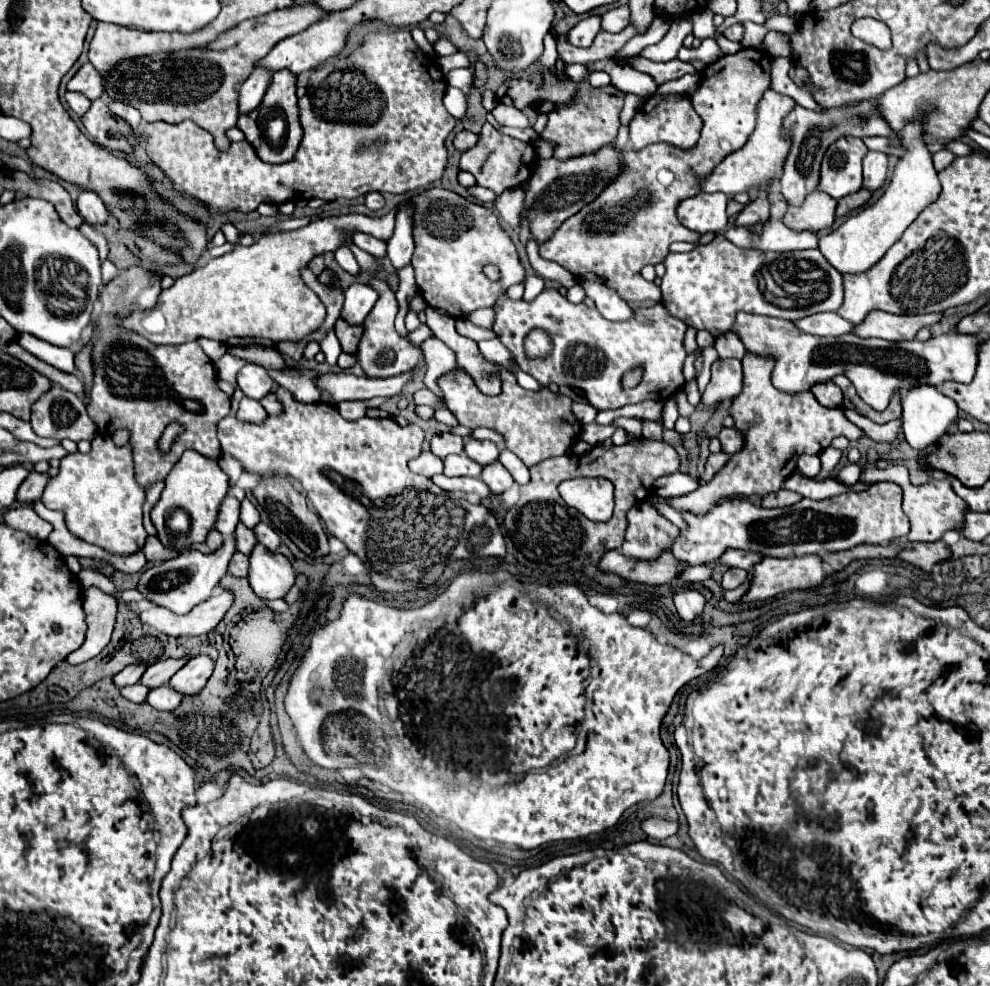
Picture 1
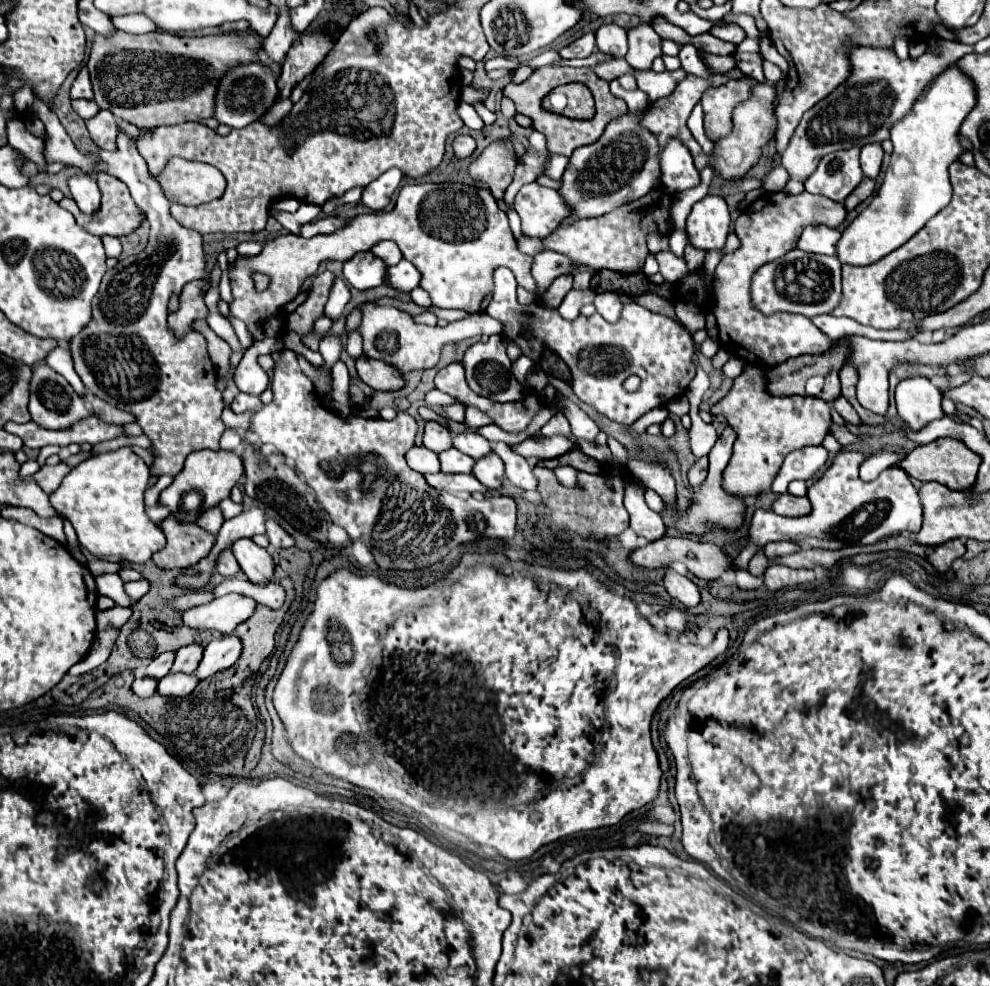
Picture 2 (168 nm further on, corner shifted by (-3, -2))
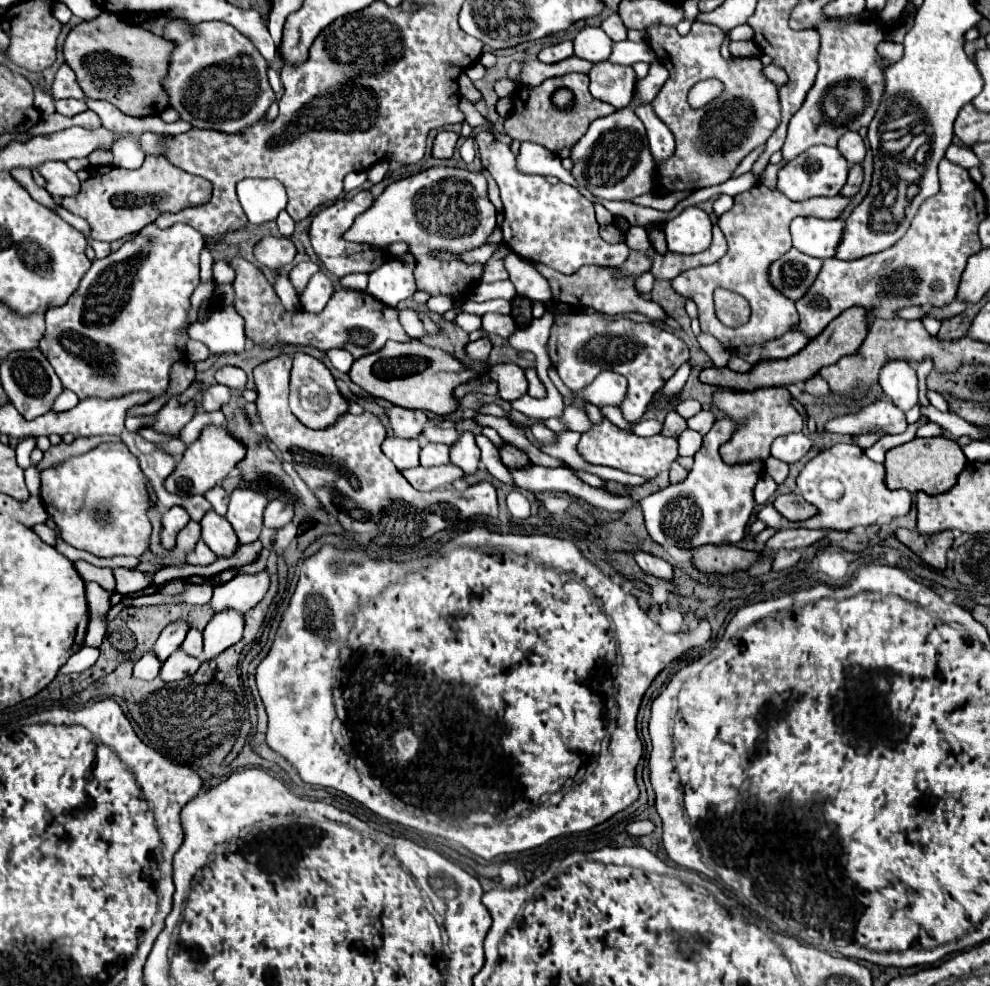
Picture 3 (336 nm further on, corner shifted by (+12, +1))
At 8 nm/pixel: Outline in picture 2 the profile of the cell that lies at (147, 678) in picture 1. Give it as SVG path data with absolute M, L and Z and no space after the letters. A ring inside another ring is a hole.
M189 644L189 646L183 646L177 650L177 658L175 658L175 664L171 668L171 672L187 672L187 674L193 674L203 658L203 644Z

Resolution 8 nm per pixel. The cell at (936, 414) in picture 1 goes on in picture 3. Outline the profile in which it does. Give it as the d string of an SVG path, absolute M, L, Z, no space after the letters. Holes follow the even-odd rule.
M888 361L880 371L880 387L902 411L912 409L918 403L918 379L908 361Z

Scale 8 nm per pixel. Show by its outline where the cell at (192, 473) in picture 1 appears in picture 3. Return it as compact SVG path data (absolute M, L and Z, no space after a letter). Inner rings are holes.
M206 427L202 431L200 439L194 441L192 445L188 445L186 453L176 463L176 469L164 481L164 487L170 493L204 495L206 491L216 487L222 481L222 477L226 477L234 469L234 465L244 459L244 455L246 455L244 445L240 441L236 441L232 435L228 435L228 431L224 427Z

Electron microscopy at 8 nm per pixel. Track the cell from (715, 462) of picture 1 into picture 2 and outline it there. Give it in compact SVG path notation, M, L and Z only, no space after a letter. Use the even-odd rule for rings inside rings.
M699 458L699 460L691 466L687 478L689 478L691 488L699 488L699 484L707 478L707 458Z

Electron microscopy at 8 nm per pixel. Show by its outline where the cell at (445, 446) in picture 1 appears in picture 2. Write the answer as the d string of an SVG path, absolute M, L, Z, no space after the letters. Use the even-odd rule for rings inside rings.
M425 422L425 430L423 430L423 446L433 450L433 452L443 452L447 448L451 448L451 434L447 428L443 428L437 422Z

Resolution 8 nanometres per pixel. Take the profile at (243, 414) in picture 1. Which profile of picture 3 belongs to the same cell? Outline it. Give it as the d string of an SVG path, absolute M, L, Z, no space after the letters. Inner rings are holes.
M210 385L206 391L204 391L204 397L202 397L202 407L204 411L218 411L222 409L224 403L228 403L232 399L232 391L224 385Z

